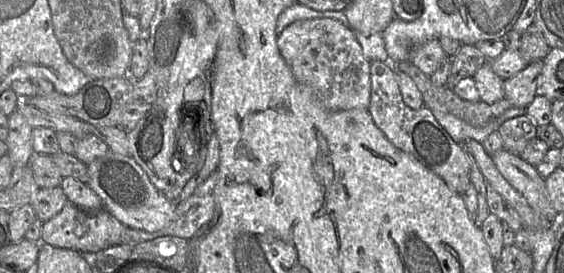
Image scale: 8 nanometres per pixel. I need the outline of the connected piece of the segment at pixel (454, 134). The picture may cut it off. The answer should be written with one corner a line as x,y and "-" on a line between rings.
438,110
431,111
436,120
447,131
452,139
460,144
464,144
464,142
468,139
473,139
481,143
490,133
496,131
500,126
496,121
491,121
484,127
473,128
473,126
467,122
450,113
445,113

